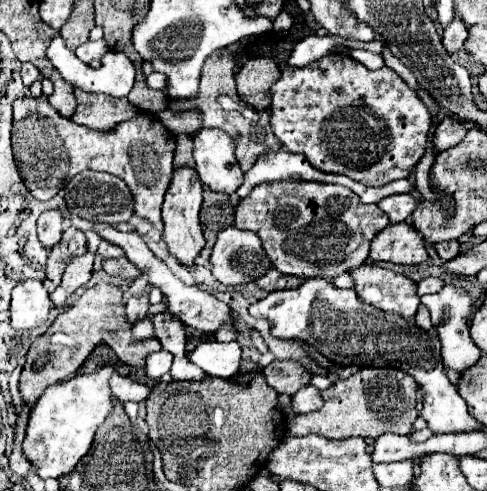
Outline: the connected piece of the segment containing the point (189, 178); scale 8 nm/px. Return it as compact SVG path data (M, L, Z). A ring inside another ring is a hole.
M180 168L174 172L172 184L166 192L164 204L162 204L162 222L164 222L164 242L168 246L168 252L182 264L182 266L194 266L194 260L200 256L206 240L200 228L200 204L202 204L202 182L198 178L196 170Z

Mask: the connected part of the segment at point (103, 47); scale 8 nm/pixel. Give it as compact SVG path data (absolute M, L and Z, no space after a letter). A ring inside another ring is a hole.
M88 40L88 42L84 42L84 44L80 44L78 48L76 48L76 56L82 60L82 62L86 62L86 64L90 64L92 60L100 60L106 52L108 52L110 48L108 48L108 44L104 42L104 40Z

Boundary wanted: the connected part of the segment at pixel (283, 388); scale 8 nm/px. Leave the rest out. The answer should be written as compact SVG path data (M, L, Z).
M276 360L264 368L264 376L272 390L288 396L294 396L312 382L312 372L296 360Z

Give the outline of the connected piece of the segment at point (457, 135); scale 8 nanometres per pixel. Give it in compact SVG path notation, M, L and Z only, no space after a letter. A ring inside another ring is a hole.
M444 118L438 128L436 128L436 134L434 134L434 148L438 152L444 152L452 146L456 146L460 142L460 138L464 138L468 130L454 118Z

